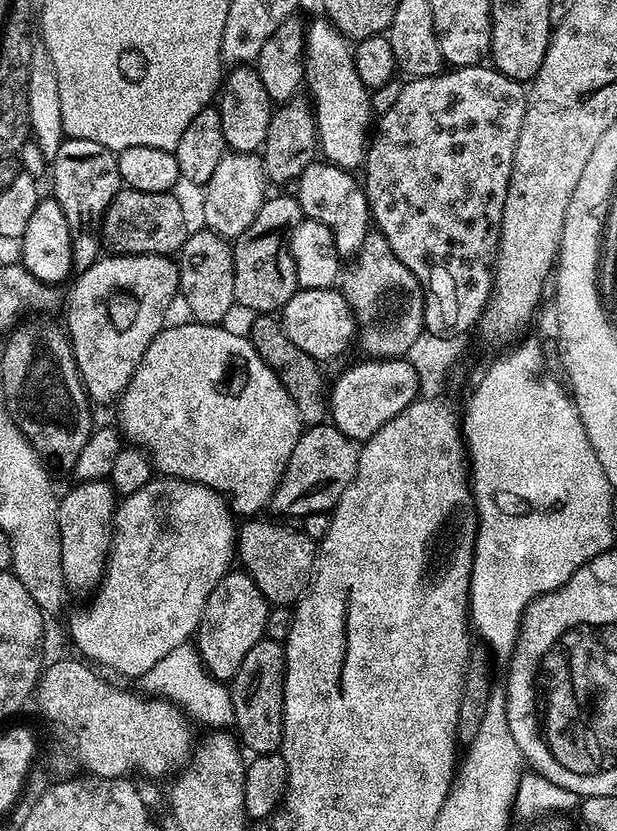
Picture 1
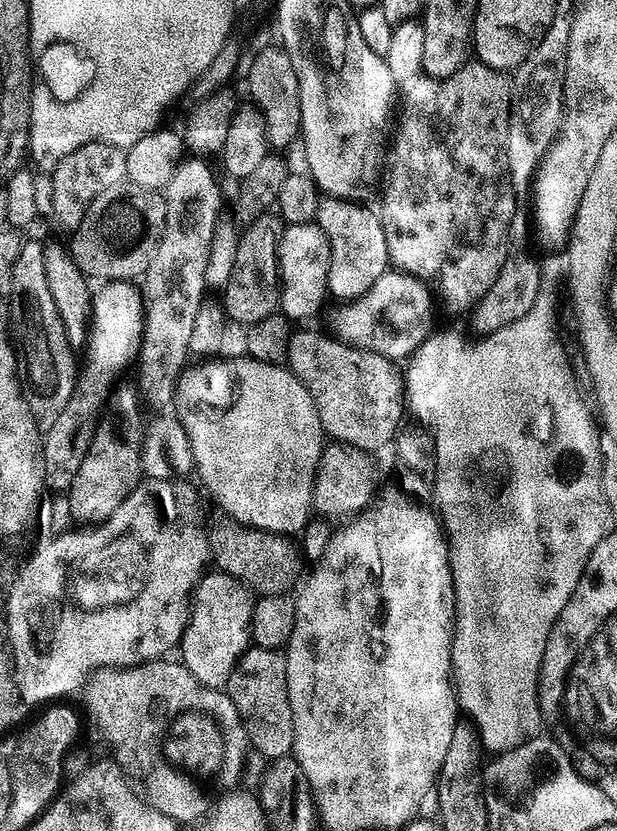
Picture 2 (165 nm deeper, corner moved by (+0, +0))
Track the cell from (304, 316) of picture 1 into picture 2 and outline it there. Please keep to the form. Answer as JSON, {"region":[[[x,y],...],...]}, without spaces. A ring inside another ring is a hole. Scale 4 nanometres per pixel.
{"region":[[[399,270],[386,271],[370,290],[366,290],[366,294],[357,300],[335,305],[331,335],[350,348],[382,354],[393,362],[407,361],[434,331],[431,299],[429,287],[423,281]]]}

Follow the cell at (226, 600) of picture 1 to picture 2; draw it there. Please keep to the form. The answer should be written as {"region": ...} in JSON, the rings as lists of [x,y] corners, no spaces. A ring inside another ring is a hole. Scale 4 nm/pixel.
{"region":[[[219,570],[200,577],[192,593],[188,624],[178,645],[179,659],[200,684],[223,689],[252,638],[253,593],[242,582]]]}

